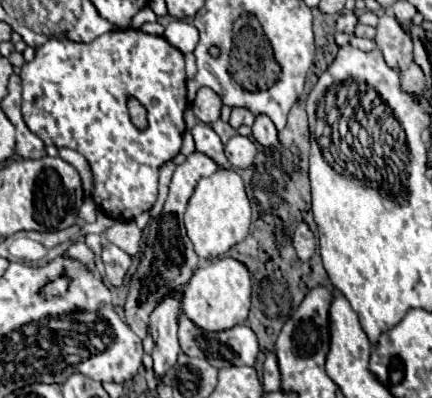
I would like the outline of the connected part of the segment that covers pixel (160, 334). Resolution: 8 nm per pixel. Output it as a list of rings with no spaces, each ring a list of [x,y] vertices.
[[[173,297],[163,299],[151,313],[151,337],[155,341],[151,357],[157,379],[163,379],[163,375],[167,373],[167,369],[171,369],[171,365],[175,365],[179,355],[177,313],[179,313],[179,301]]]

